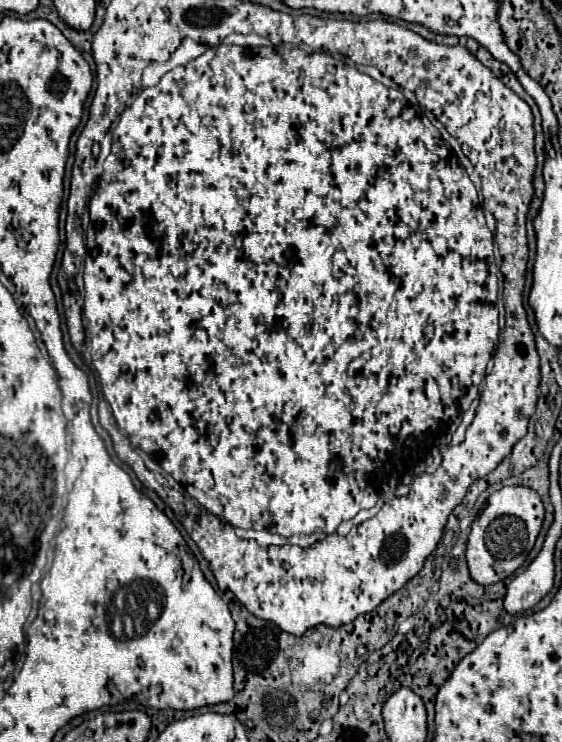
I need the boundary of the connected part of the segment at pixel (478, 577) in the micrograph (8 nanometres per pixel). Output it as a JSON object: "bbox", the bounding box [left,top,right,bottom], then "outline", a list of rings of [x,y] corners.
{"bbox":[467,485,545,585],"outline":[[[515,485],[495,491],[487,499],[479,517],[473,521],[467,539],[467,565],[471,577],[479,585],[493,585],[511,577],[533,549],[543,517],[545,509],[541,497],[533,489]]]}

